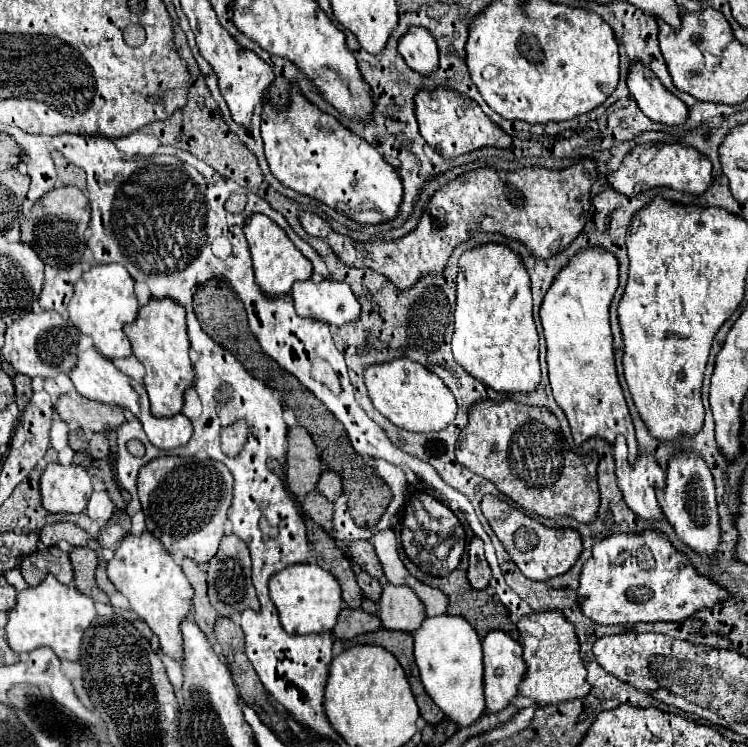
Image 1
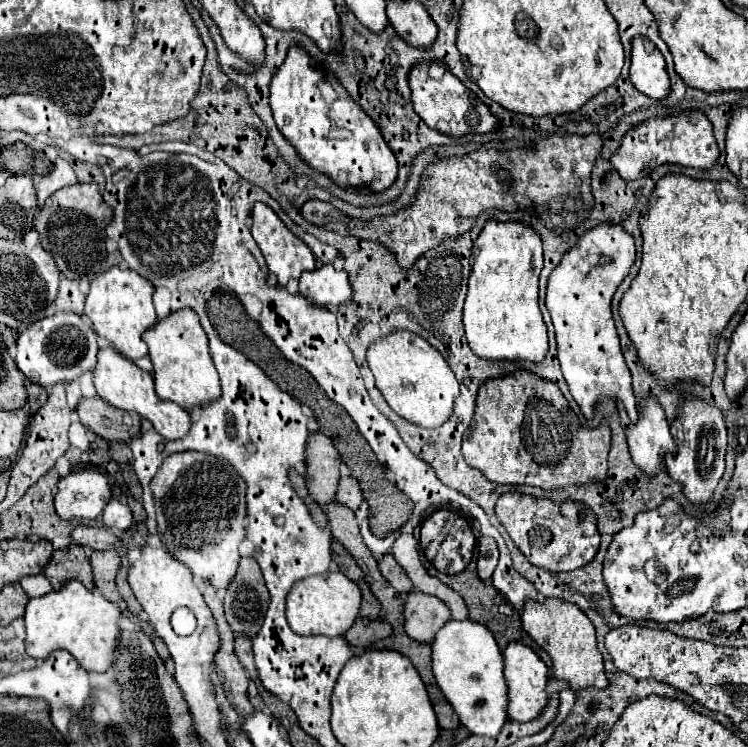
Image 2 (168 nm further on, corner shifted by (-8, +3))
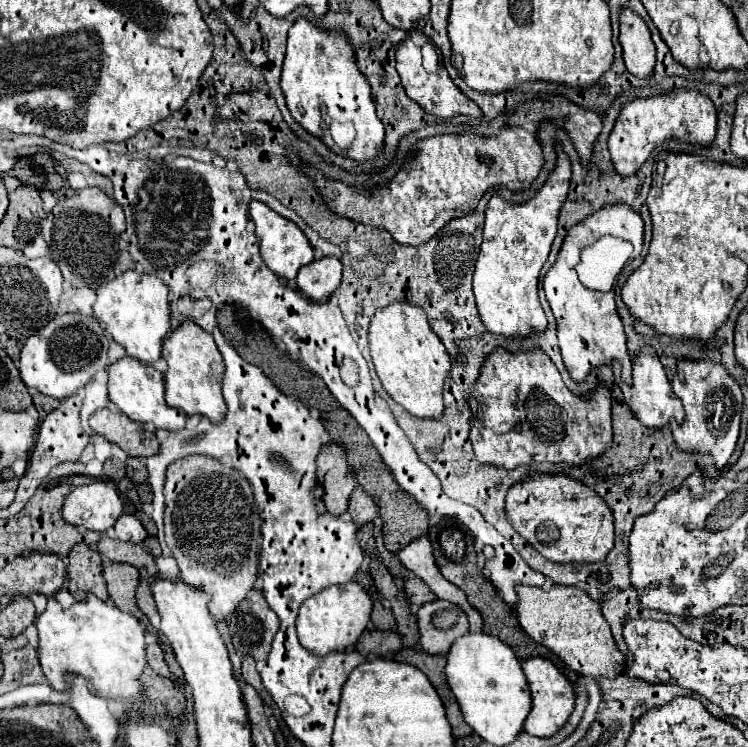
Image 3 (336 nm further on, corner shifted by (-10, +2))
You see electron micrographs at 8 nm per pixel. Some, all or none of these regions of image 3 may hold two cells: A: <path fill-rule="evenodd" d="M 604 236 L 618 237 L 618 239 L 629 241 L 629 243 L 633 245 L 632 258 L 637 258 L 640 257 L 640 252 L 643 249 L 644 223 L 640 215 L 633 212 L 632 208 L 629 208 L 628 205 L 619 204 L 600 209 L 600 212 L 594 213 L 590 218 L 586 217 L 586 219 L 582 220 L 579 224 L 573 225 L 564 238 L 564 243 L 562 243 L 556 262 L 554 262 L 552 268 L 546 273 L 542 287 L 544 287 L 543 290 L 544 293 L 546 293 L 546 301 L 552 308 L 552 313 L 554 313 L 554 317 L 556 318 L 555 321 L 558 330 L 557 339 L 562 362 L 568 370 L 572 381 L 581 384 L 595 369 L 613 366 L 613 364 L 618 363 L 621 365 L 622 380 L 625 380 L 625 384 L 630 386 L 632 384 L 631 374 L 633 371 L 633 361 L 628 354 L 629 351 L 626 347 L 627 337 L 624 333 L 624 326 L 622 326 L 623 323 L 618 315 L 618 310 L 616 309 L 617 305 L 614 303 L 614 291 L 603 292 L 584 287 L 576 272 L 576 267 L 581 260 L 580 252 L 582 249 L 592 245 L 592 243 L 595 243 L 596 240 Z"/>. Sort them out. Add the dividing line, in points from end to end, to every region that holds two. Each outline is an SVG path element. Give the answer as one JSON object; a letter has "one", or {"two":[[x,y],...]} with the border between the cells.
{"A":"one"}

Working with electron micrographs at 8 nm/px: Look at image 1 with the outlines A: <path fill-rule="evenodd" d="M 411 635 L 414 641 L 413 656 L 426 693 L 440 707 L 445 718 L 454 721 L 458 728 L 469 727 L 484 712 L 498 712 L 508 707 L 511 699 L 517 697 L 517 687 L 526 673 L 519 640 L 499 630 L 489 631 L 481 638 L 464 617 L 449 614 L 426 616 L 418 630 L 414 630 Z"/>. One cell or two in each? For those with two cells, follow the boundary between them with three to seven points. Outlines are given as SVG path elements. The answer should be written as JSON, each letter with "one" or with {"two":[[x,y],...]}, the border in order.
{"A":{"two":[[481,638],[482,691],[486,711]]}}

